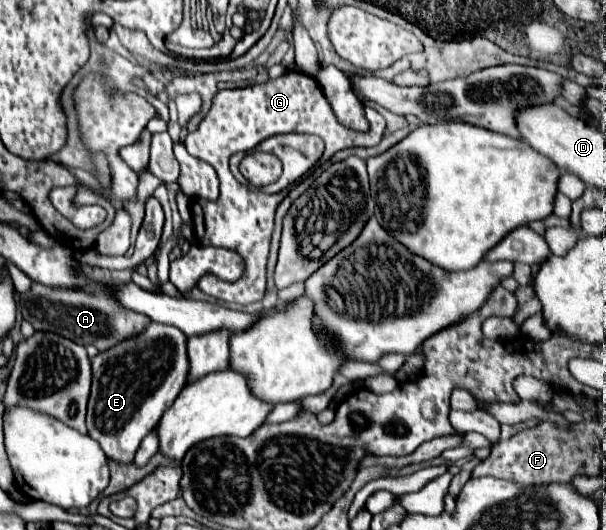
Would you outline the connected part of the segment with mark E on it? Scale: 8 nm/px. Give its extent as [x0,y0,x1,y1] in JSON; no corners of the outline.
[87,323,189,463]

